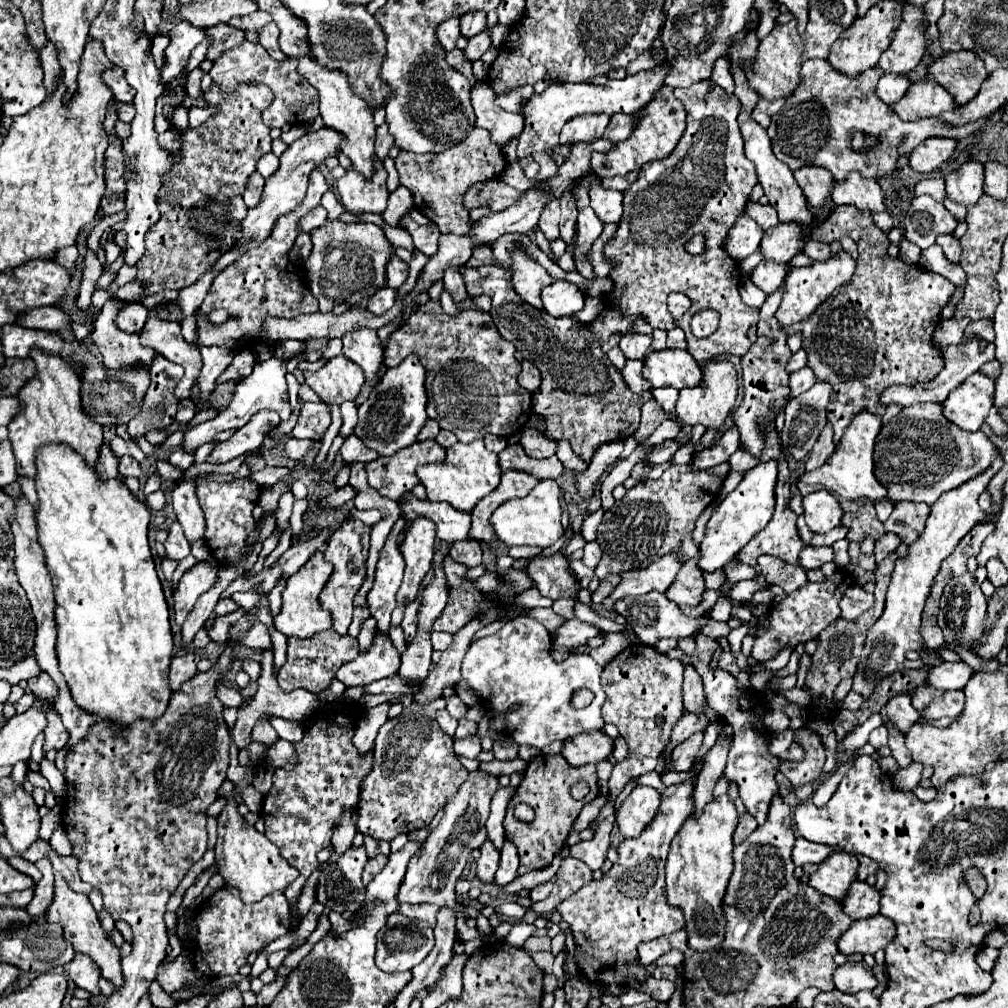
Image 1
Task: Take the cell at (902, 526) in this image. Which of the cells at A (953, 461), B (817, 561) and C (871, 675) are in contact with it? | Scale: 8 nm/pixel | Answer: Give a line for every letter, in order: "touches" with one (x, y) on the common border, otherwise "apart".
A: touches (913, 502)
B: apart
C: touches (924, 528)

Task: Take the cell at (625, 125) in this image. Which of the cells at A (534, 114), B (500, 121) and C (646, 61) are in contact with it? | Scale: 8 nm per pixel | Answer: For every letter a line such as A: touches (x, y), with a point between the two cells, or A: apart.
A: touches (625, 113)
B: apart
C: apart

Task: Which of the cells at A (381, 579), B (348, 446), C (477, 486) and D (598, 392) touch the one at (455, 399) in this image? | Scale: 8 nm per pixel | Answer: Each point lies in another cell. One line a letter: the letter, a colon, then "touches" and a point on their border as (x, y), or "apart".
A: apart
B: apart
C: touches (469, 442)
D: touches (499, 333)

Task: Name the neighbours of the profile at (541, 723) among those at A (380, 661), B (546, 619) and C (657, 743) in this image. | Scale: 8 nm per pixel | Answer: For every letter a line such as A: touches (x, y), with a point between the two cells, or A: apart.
A: apart
B: touches (539, 622)
C: touches (604, 693)

